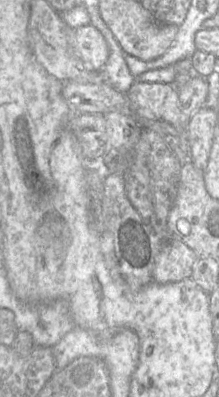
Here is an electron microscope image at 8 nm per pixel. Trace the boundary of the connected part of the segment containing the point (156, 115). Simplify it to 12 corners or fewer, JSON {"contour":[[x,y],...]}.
{"contour":[[136,80],[126,96],[140,121],[187,132],[178,90]]}

